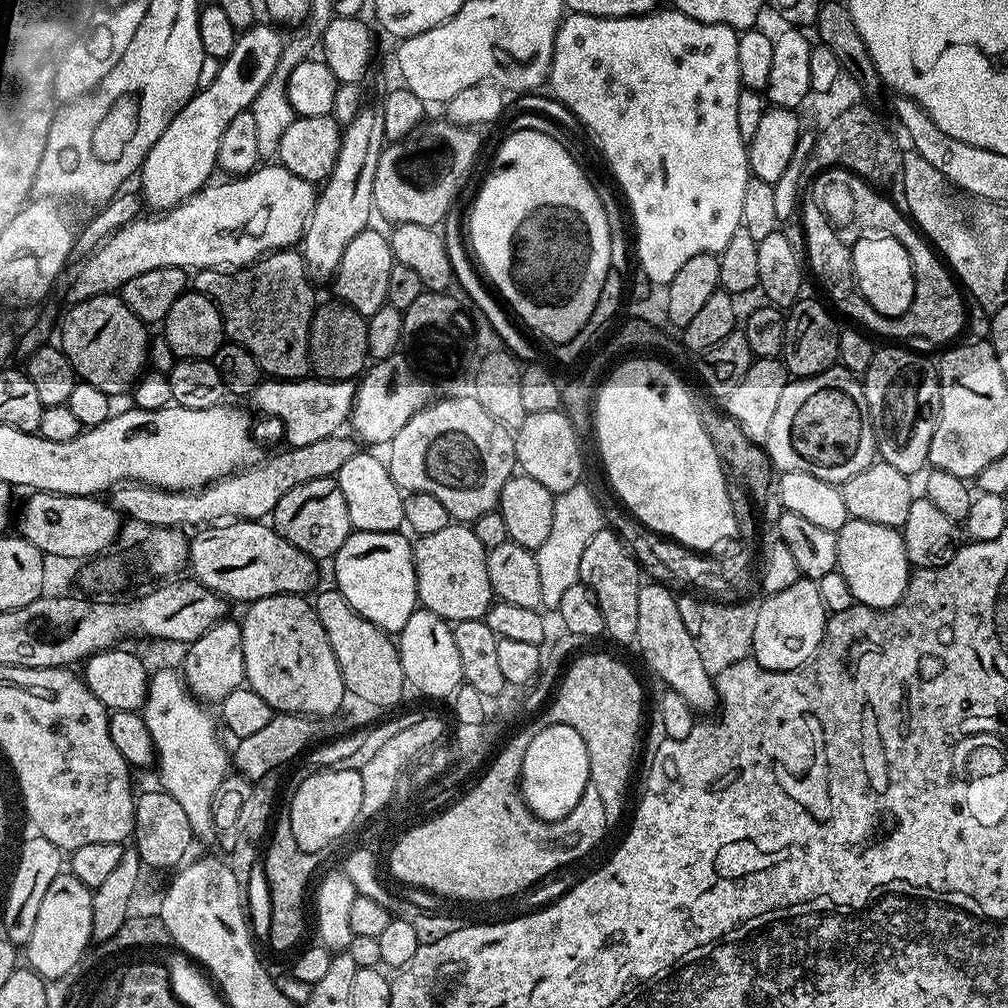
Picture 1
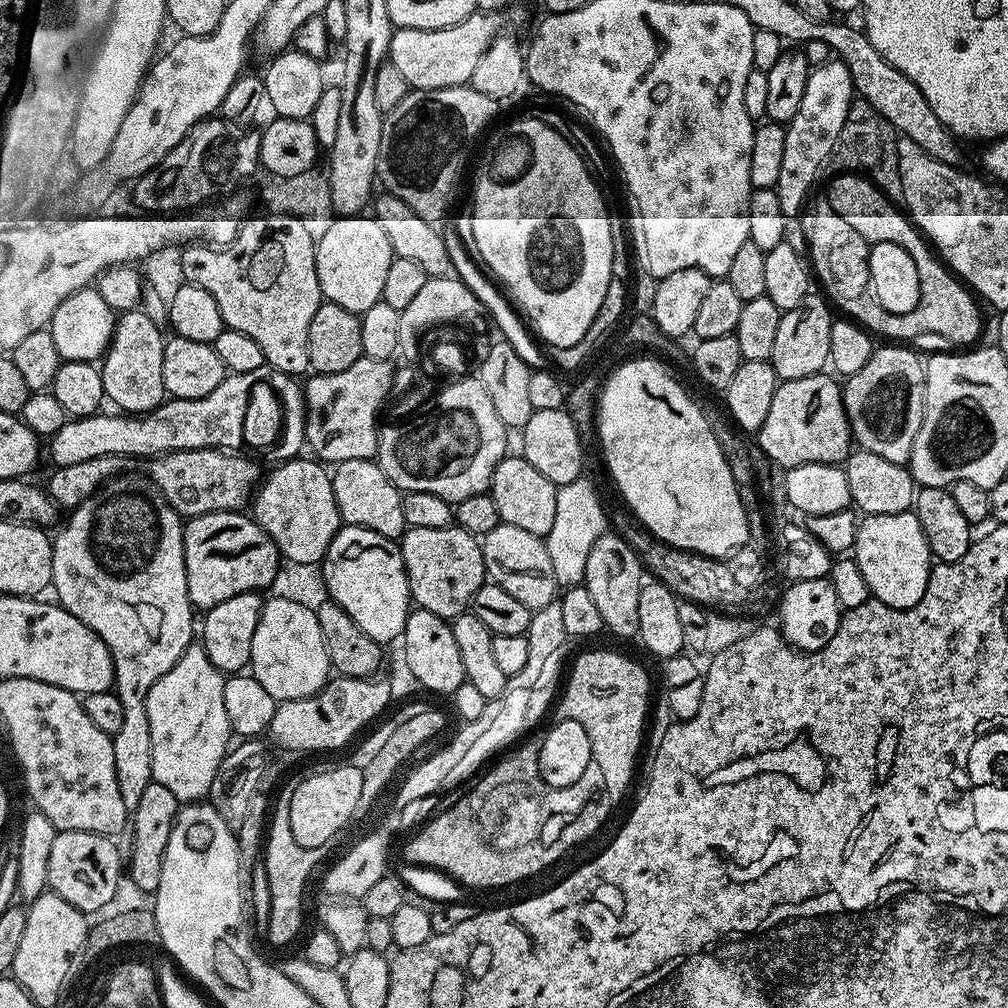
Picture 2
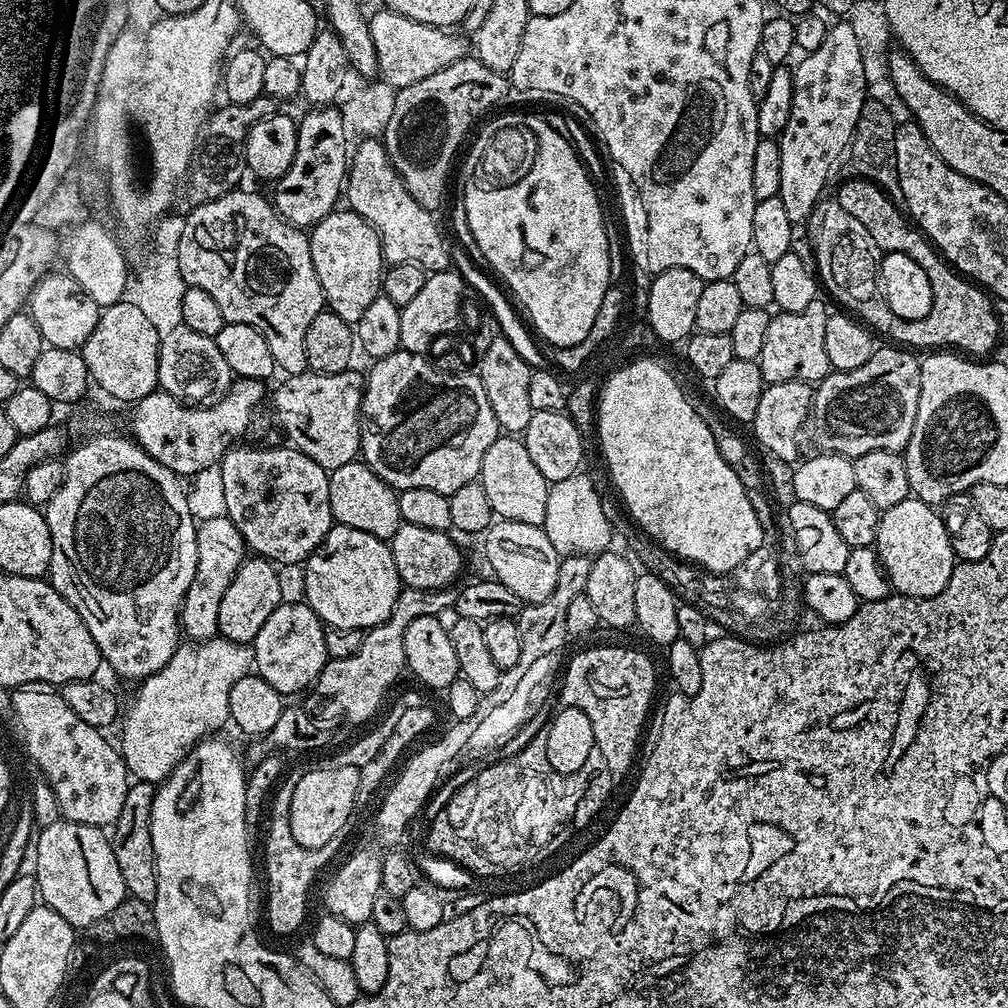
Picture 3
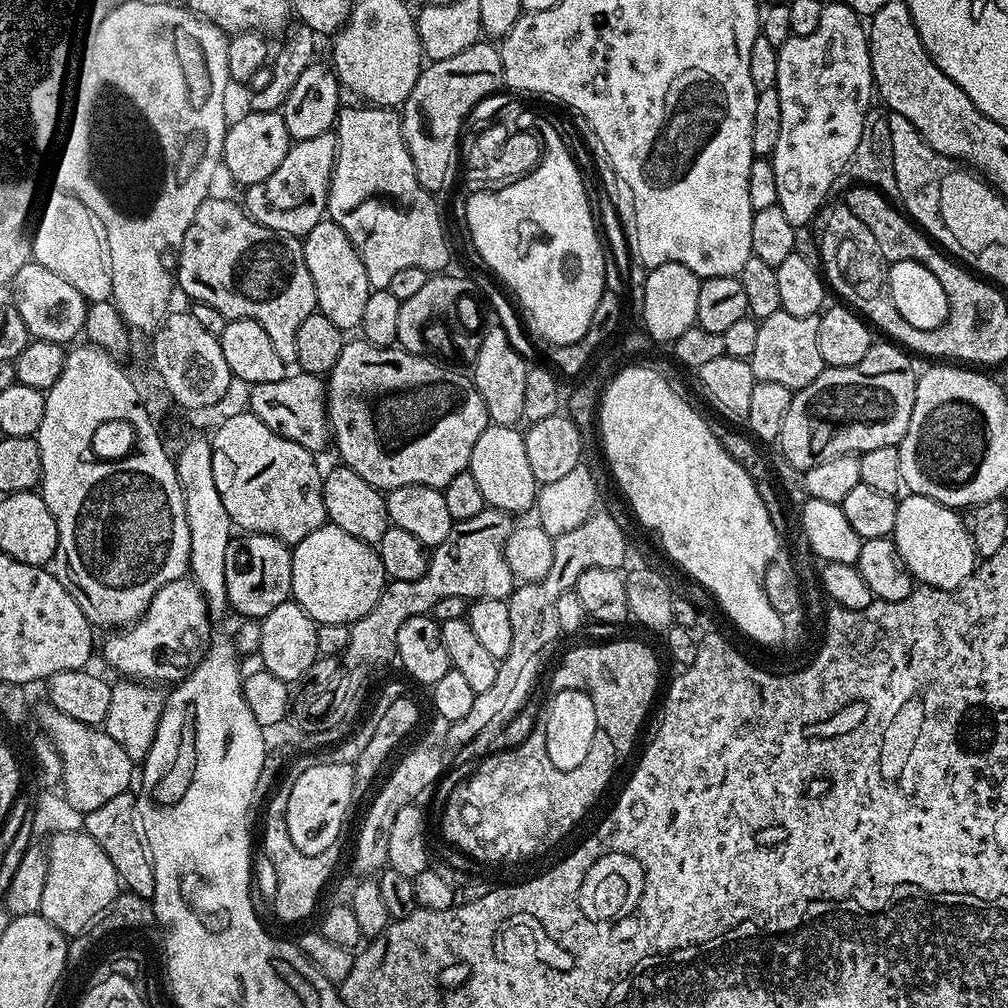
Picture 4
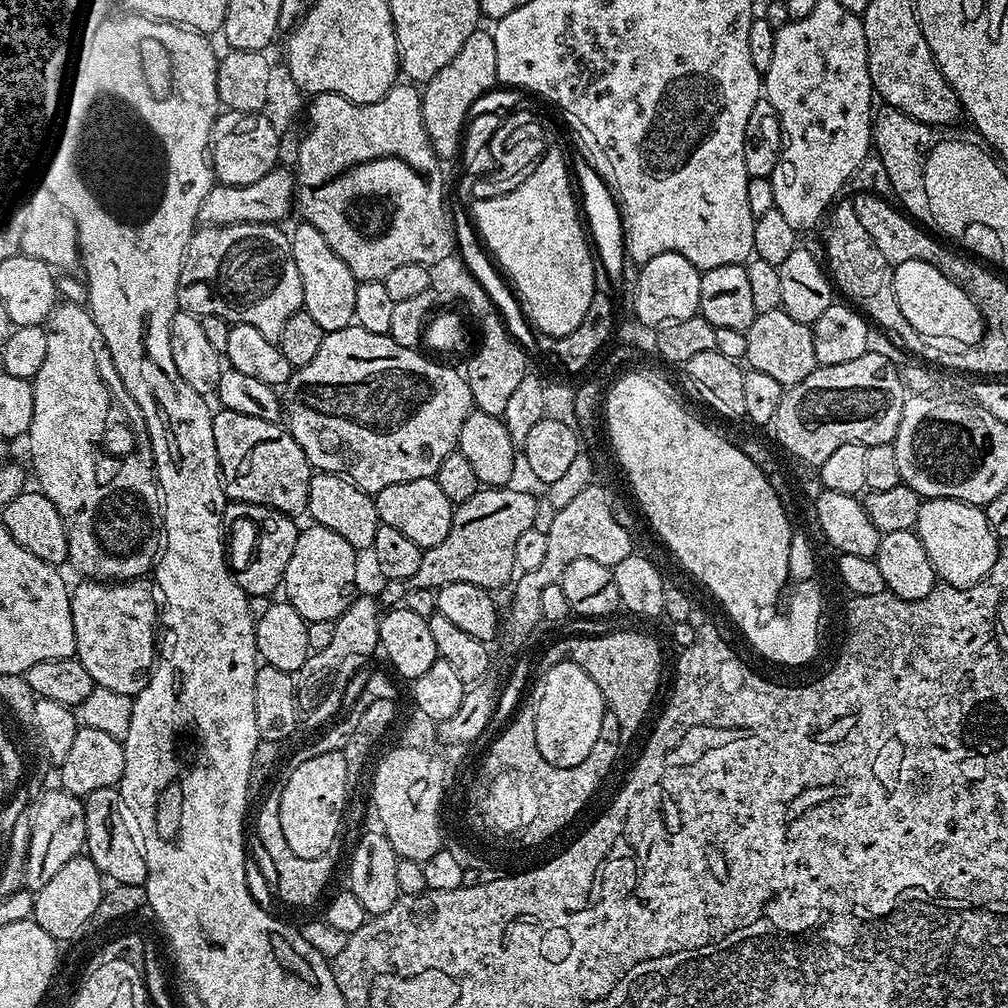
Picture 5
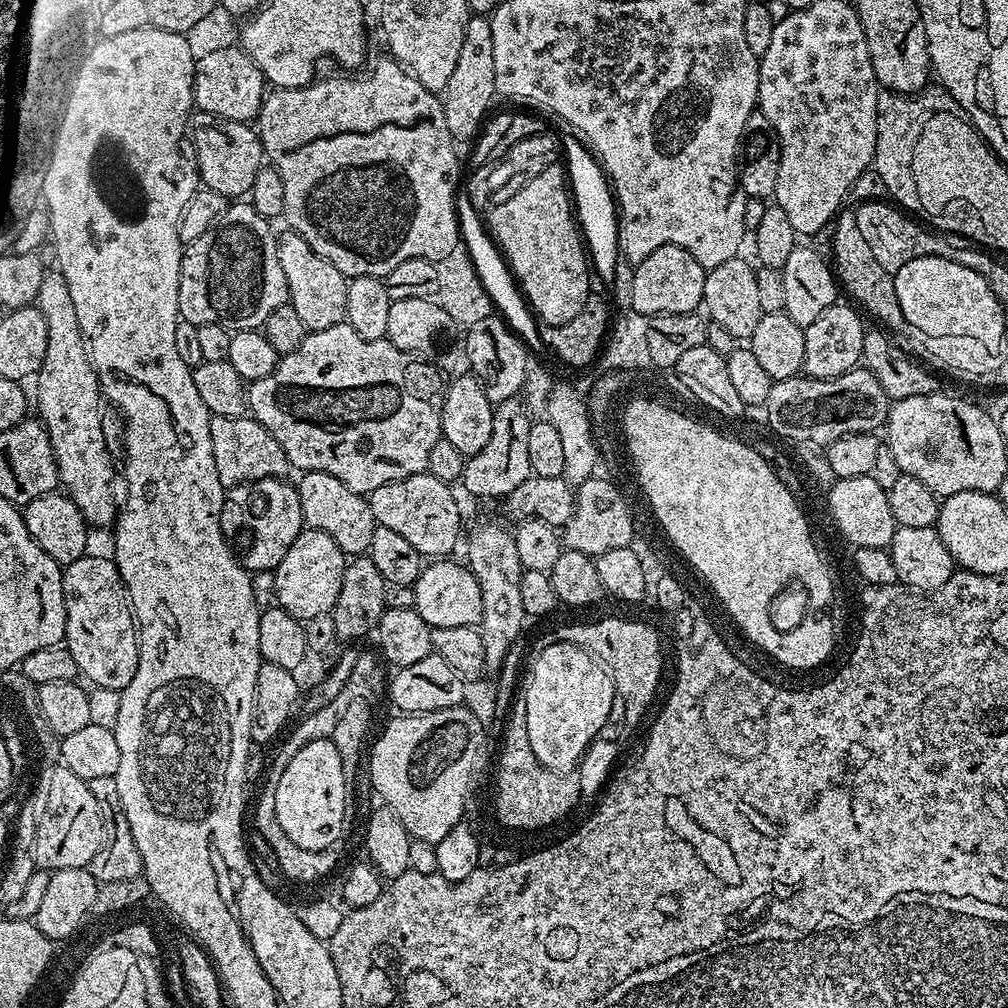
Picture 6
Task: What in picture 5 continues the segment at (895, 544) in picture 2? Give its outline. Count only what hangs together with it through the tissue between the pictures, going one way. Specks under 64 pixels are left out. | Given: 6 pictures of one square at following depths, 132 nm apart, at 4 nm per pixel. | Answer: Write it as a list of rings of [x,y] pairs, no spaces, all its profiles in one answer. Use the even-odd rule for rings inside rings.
[[[950,498],[925,499],[918,510],[918,522],[914,531],[922,546],[926,546],[926,554],[930,554],[930,562],[937,577],[949,588],[974,588],[978,581],[984,580],[986,574],[992,572],[993,566],[998,562],[1001,550],[998,537],[993,534],[983,507],[975,504]]]

